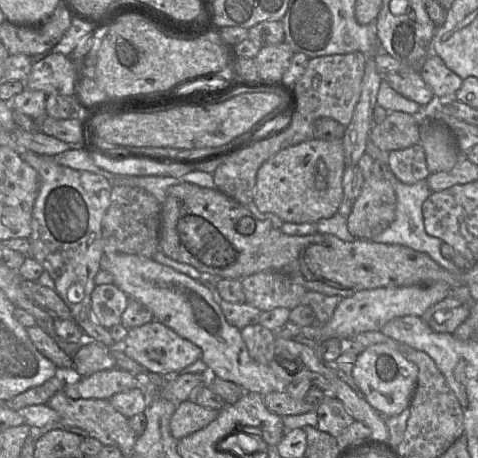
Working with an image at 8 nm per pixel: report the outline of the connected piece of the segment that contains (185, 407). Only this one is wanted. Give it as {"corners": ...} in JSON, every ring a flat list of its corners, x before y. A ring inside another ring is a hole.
{"corners":[[190,400,177,404,170,421,172,435,181,439,210,424,217,418,219,410,200,406]]}

